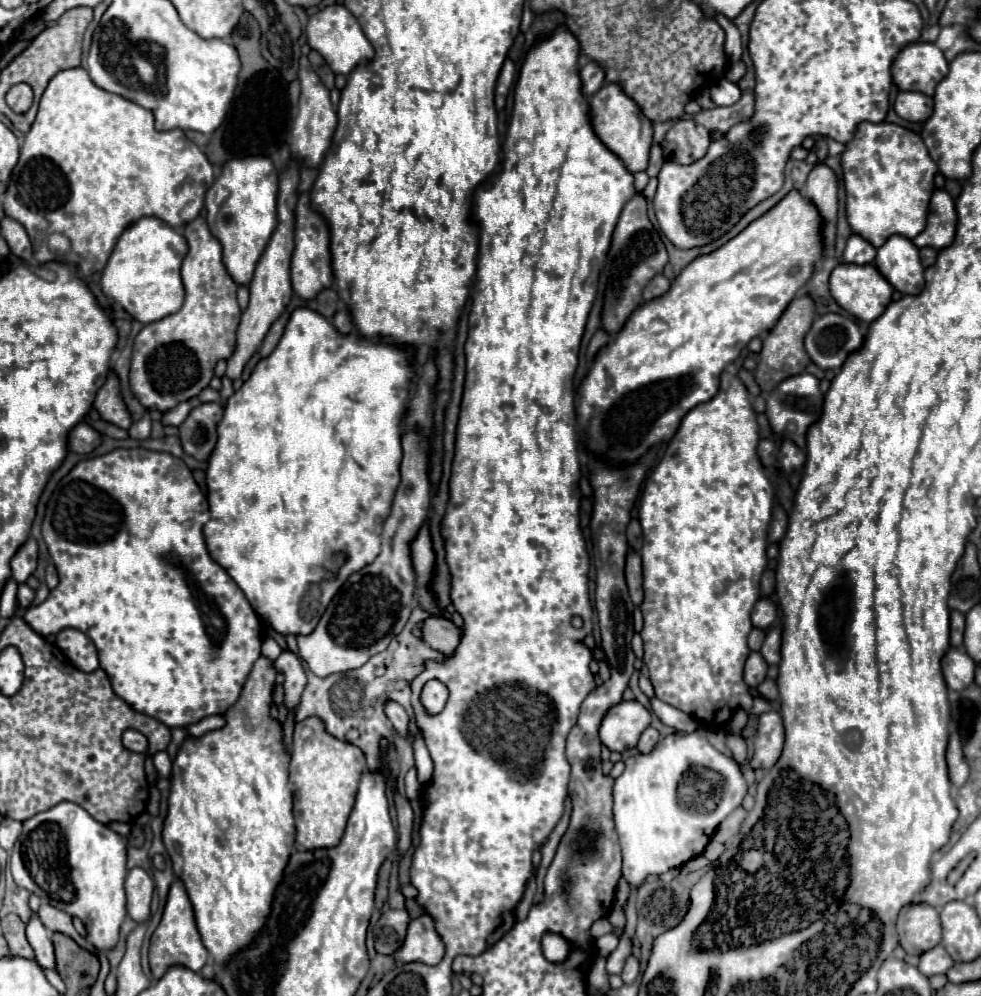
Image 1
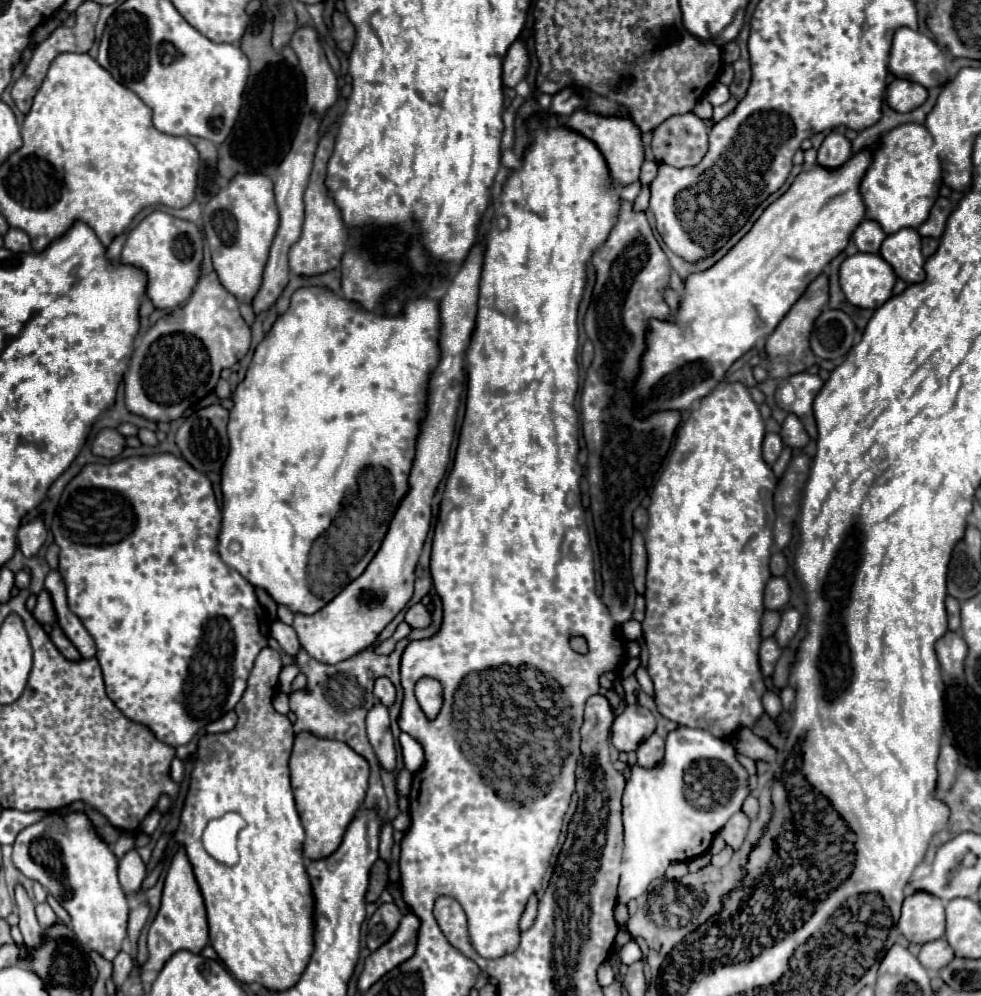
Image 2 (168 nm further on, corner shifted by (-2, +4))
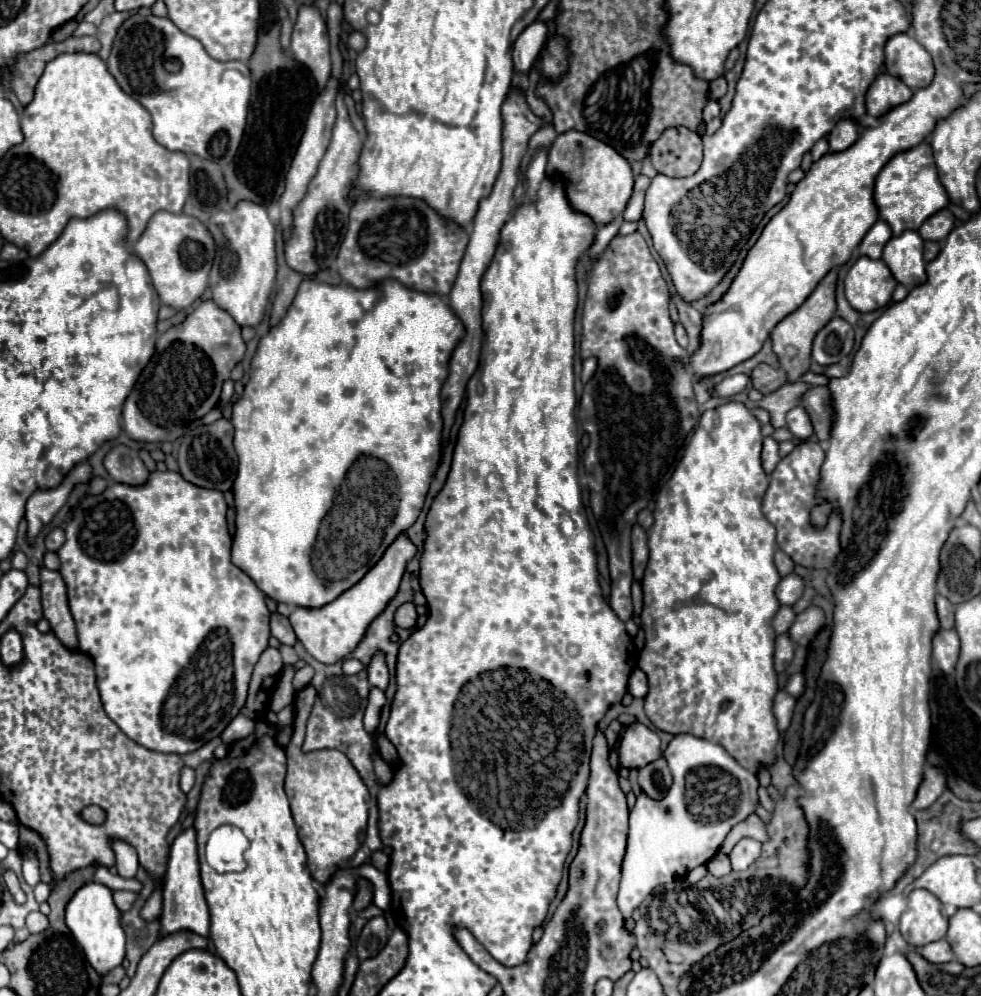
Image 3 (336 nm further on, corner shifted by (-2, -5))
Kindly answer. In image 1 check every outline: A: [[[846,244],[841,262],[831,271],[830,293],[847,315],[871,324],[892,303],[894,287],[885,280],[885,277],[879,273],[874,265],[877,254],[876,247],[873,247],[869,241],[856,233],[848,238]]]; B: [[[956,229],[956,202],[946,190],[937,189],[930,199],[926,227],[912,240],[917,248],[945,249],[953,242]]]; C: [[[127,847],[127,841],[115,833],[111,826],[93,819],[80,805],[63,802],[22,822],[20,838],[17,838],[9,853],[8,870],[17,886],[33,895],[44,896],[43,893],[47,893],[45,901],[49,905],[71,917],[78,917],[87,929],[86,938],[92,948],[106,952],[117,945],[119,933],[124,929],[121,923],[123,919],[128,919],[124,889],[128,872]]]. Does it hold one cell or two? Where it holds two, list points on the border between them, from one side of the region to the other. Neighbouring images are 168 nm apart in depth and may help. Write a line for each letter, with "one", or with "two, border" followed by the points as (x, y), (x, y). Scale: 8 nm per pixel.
A: two, border (841, 261), (851, 261), (856, 264), (873, 264)
B: one
C: one

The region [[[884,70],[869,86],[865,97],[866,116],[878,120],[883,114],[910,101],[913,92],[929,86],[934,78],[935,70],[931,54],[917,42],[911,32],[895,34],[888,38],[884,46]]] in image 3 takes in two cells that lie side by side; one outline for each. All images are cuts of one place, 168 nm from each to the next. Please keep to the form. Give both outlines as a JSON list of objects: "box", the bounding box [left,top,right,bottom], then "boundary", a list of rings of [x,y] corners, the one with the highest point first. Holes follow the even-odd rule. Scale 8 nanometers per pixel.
[{"box":[884,32,935,90],"boundary":[[[911,32],[888,38],[884,55],[884,70],[900,78],[911,90],[931,84],[935,74],[932,56]]]},{"box":[865,70,914,121],"boundary":[[[885,70],[869,86],[865,97],[866,116],[873,116],[873,121],[878,120],[883,114],[910,101],[914,90],[906,86],[900,78],[889,74]]]}]

